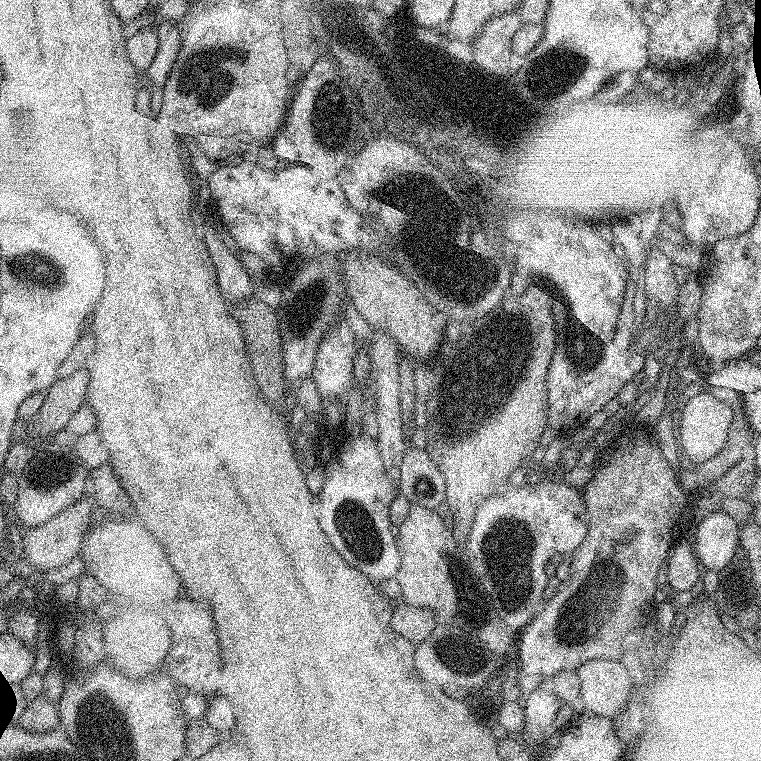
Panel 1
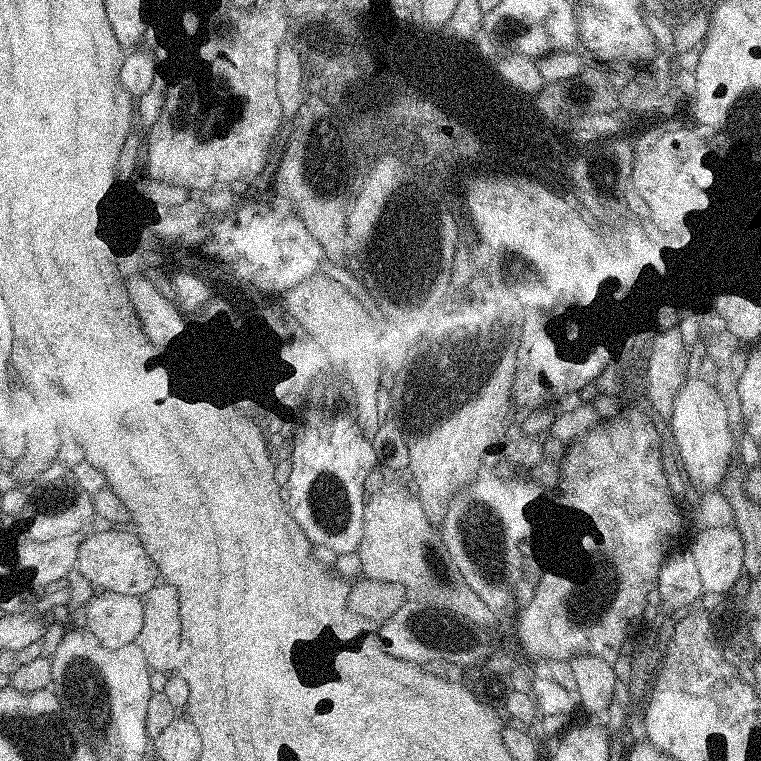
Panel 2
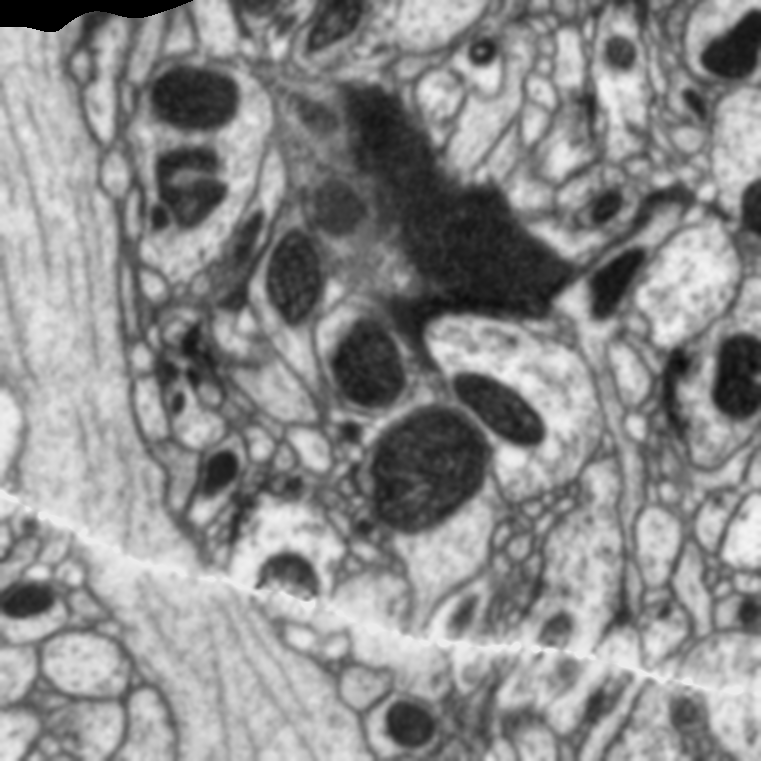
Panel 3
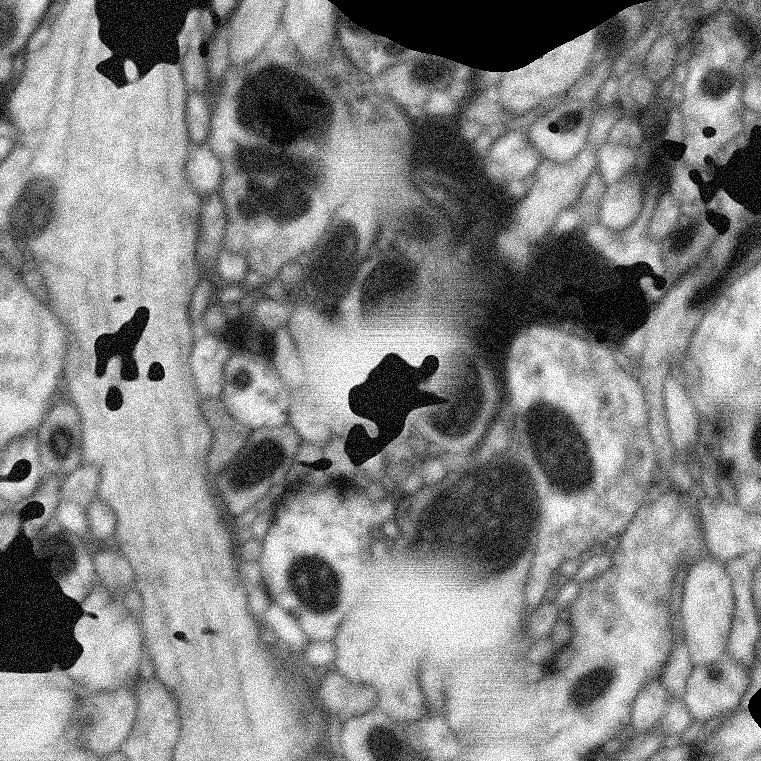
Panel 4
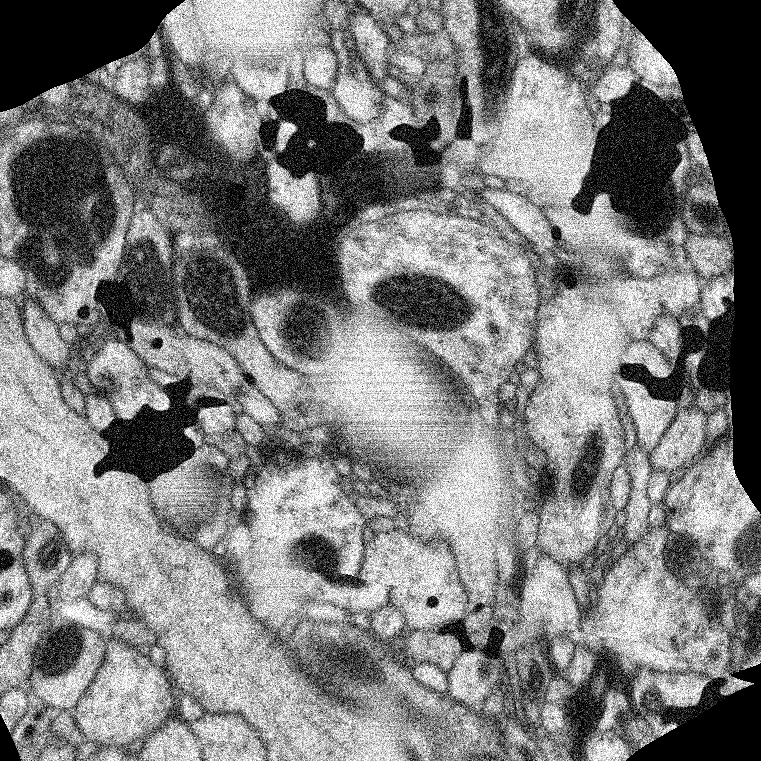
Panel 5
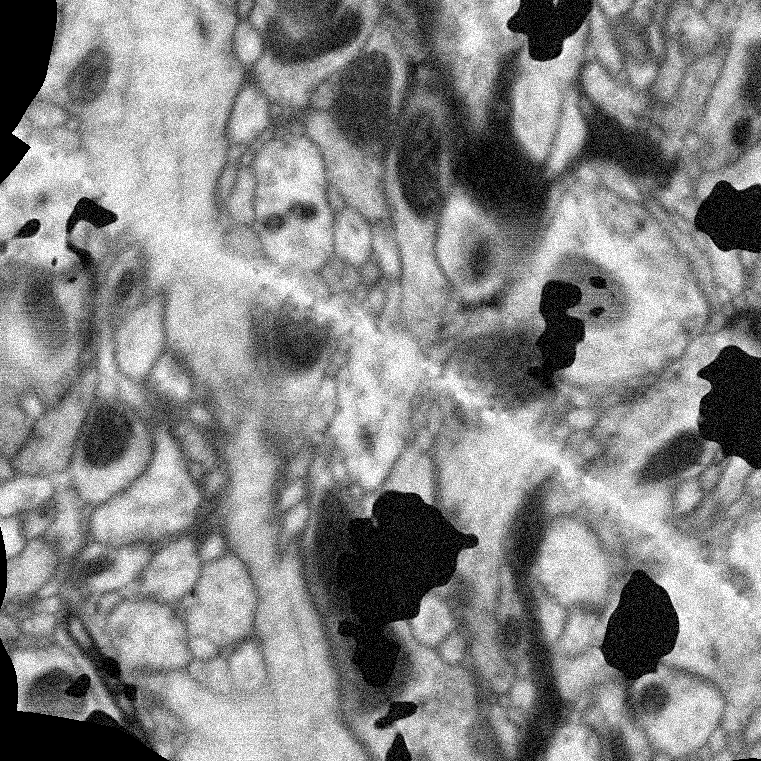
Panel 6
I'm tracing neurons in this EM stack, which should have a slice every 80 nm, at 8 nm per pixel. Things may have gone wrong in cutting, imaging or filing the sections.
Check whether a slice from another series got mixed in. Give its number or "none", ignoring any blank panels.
none

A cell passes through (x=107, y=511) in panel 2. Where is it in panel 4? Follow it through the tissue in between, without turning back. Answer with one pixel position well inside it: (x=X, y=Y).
(x=113, y=569)

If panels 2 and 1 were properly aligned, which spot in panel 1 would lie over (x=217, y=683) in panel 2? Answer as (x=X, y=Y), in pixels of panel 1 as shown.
(x=274, y=700)

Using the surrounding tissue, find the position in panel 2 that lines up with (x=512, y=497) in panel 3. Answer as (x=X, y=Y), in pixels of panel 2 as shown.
(x=522, y=406)

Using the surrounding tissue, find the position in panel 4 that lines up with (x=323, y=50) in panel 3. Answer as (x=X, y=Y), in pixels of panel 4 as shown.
(x=414, y=93)

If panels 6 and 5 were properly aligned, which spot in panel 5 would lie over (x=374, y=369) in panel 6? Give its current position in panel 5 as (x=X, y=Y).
(x=282, y=496)

